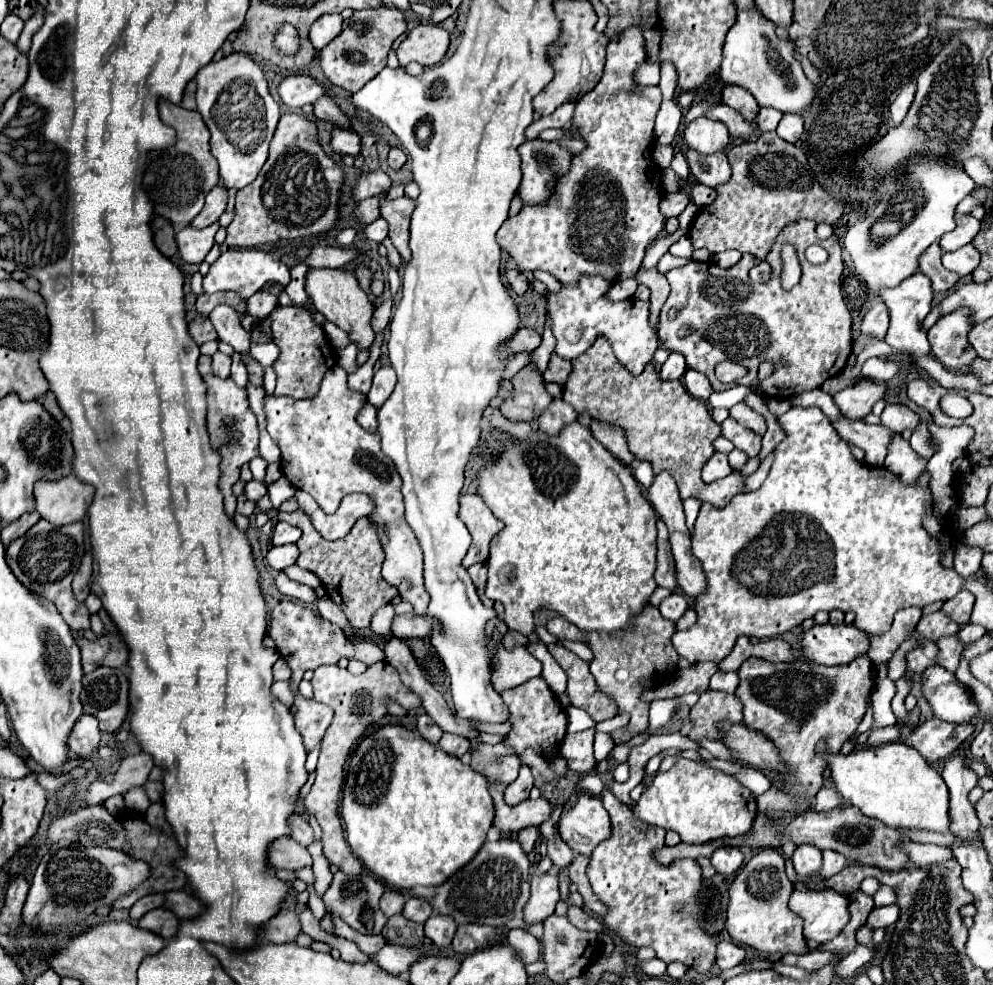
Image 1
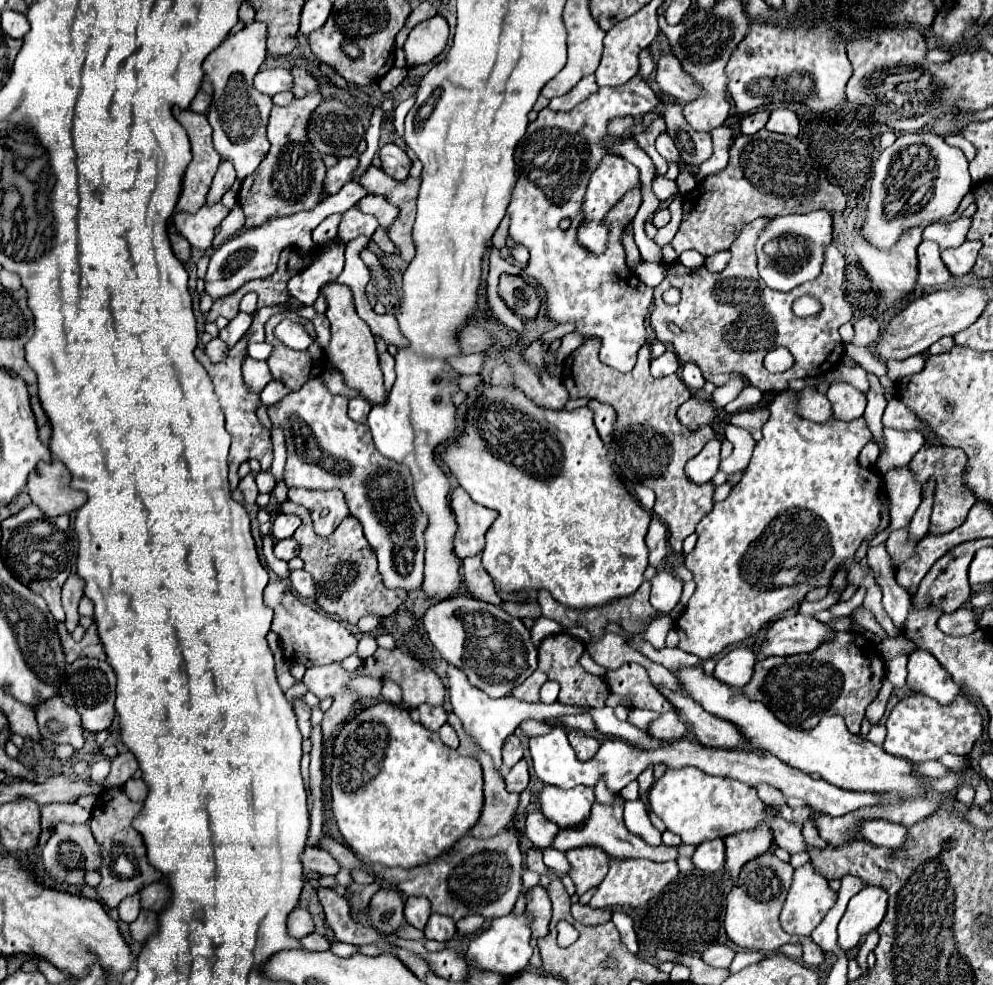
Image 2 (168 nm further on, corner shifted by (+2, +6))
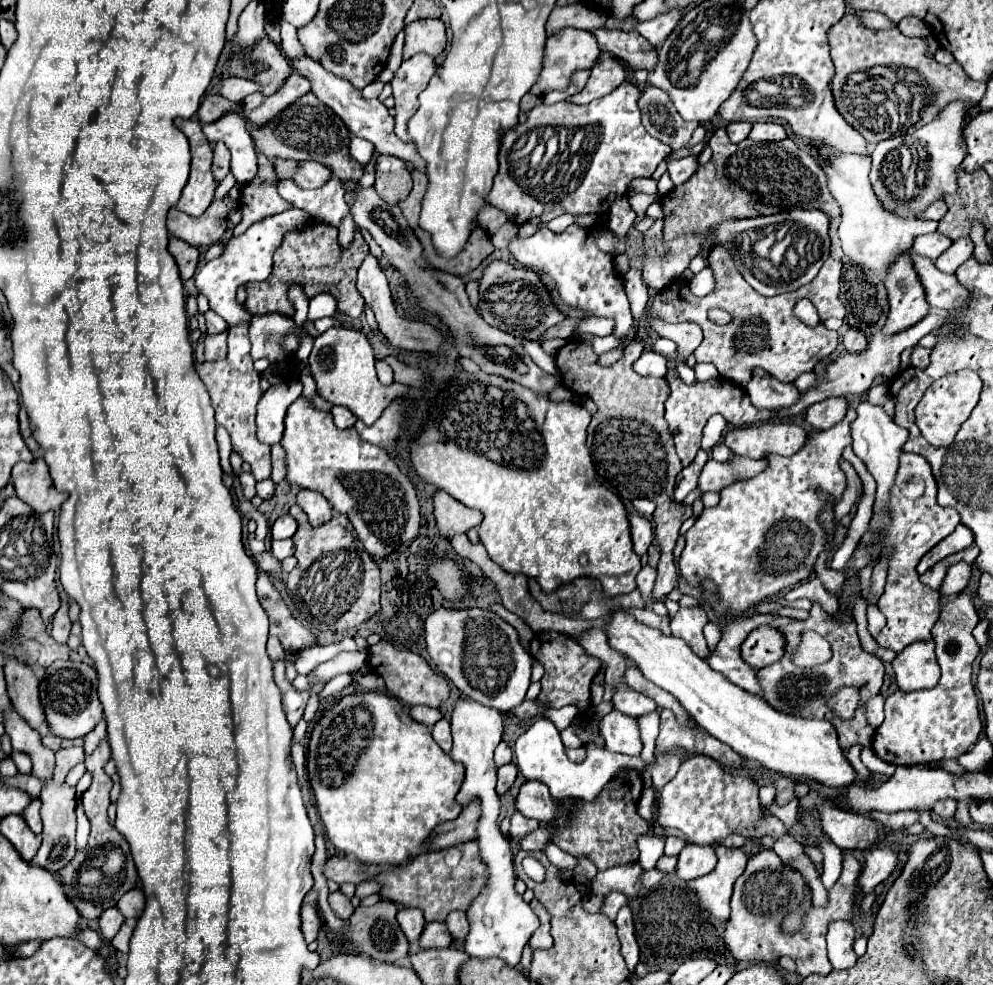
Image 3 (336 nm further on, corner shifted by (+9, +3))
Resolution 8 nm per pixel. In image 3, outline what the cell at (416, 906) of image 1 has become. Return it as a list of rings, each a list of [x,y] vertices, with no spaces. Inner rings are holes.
[[[400,909],[398,911],[398,923],[400,923],[400,929],[404,931],[404,935],[408,937],[410,943],[416,943],[426,921],[424,921],[424,913],[420,909]]]

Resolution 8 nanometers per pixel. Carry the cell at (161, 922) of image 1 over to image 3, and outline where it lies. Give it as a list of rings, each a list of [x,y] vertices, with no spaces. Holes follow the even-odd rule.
[[[126,919],[122,929],[118,931],[118,935],[112,939],[112,945],[122,951],[122,953],[128,953],[128,945],[130,945],[130,937],[132,937],[132,931],[136,927],[136,919]]]

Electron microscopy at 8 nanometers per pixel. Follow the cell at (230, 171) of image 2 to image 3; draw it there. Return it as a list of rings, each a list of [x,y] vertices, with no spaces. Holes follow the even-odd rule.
[[[216,143],[214,145],[214,163],[212,163],[212,175],[214,175],[216,183],[220,183],[228,173],[230,173],[230,153],[228,153],[226,145]]]

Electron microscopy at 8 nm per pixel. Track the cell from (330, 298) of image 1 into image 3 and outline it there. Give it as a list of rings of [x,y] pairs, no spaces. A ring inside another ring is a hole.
[[[338,325],[318,335],[314,339],[314,347],[312,347],[308,363],[310,363],[312,377],[316,381],[318,395],[330,401],[332,405],[348,407],[366,425],[372,425],[382,415],[382,411],[390,405],[390,401],[400,395],[423,398],[423,392],[415,387],[398,382],[389,386],[380,385],[376,377],[376,369],[374,369],[374,351],[366,335],[356,329],[346,329]]]

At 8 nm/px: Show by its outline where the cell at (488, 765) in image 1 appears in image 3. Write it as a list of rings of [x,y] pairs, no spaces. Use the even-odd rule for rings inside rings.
[[[502,741],[502,743],[496,747],[496,751],[494,751],[494,761],[496,761],[498,767],[502,767],[504,763],[510,763],[510,761],[512,761],[512,749],[510,749],[508,743]]]

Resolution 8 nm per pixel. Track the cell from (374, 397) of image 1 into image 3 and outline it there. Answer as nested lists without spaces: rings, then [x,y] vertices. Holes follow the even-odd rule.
[[[376,361],[376,371],[378,371],[378,379],[382,385],[392,385],[394,379],[392,379],[392,369],[388,363],[384,361]]]

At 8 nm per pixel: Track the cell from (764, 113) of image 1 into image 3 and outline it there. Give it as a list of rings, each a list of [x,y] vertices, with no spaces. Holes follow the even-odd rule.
[[[736,121],[736,123],[730,123],[730,125],[726,127],[728,137],[730,137],[732,143],[740,143],[740,141],[744,141],[744,139],[748,137],[750,129],[752,129],[752,123],[748,123],[748,121]]]

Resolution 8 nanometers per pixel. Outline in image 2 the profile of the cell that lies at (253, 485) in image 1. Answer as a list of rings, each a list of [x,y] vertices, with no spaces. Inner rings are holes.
[[[259,472],[259,474],[255,476],[255,480],[257,480],[257,486],[259,486],[259,492],[267,492],[267,494],[273,492],[273,488],[275,488],[275,478],[273,478],[271,472]]]

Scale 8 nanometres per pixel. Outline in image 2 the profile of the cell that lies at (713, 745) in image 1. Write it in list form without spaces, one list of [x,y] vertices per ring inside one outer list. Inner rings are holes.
[[[629,662],[615,672],[607,672],[605,682],[609,686],[609,692],[615,692],[619,696],[631,696],[633,708],[653,710],[659,714],[673,710],[667,698],[663,698],[663,694],[649,680],[645,668],[639,664]]]

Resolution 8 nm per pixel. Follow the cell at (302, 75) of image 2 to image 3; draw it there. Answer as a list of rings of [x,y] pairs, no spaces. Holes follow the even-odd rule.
[[[264,37],[248,53],[234,55],[228,61],[228,73],[258,81],[264,95],[274,95],[286,83],[292,73],[292,65],[284,53],[268,37]]]

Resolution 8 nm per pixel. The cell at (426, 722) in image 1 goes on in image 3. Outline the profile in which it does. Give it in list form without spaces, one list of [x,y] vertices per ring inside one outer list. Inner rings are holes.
[[[416,705],[416,707],[412,707],[412,709],[410,709],[410,717],[412,717],[414,721],[426,725],[426,727],[432,727],[436,721],[442,719],[442,715],[440,715],[438,709],[426,707],[426,705]]]

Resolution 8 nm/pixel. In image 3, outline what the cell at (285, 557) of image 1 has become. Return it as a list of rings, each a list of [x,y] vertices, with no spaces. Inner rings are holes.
[[[282,539],[282,541],[272,541],[272,555],[280,561],[284,561],[286,557],[294,555],[294,543],[292,539]]]

